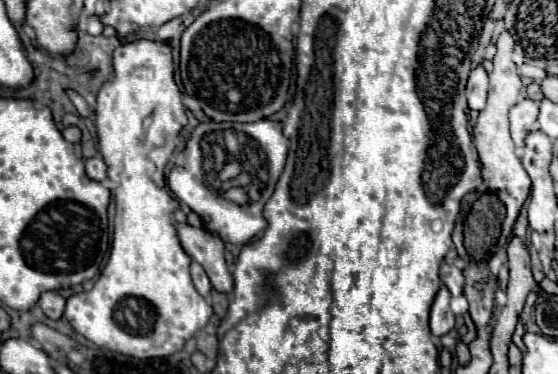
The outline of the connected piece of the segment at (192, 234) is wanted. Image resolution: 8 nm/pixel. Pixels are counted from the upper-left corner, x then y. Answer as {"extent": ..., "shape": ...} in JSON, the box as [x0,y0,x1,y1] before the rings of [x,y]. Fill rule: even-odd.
{"extent":[176,223,232,293],"shape":[[[176,223],[176,233],[186,255],[206,269],[214,289],[224,293],[232,291],[232,275],[225,260],[225,244],[218,239],[218,235],[188,223]]]}

